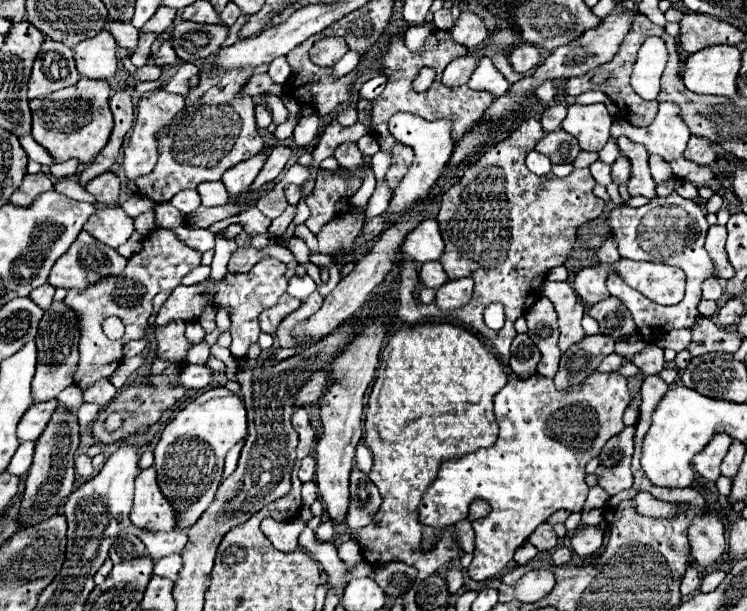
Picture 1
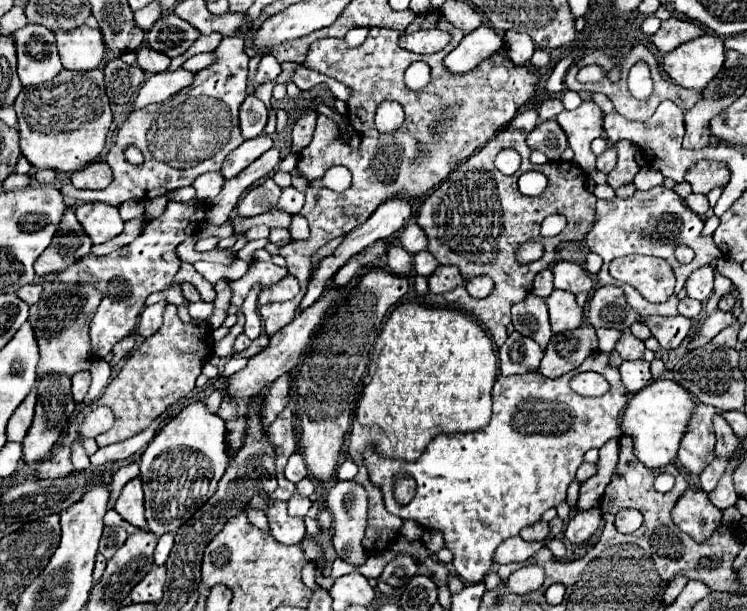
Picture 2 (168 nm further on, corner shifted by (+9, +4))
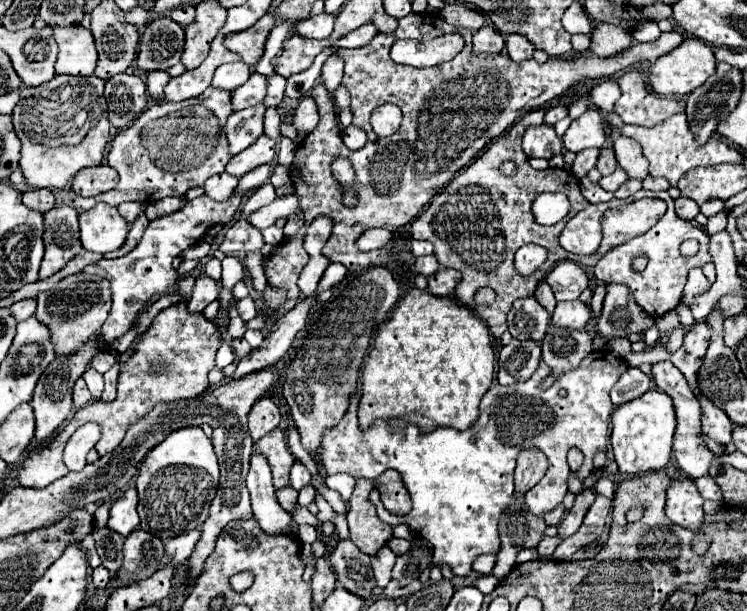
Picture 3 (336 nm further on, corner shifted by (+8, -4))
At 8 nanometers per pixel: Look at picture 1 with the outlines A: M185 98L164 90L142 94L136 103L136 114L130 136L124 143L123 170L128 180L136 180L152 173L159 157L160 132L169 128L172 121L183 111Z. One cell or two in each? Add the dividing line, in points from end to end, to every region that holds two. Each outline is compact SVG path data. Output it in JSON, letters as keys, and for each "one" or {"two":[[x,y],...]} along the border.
{"A":"one"}

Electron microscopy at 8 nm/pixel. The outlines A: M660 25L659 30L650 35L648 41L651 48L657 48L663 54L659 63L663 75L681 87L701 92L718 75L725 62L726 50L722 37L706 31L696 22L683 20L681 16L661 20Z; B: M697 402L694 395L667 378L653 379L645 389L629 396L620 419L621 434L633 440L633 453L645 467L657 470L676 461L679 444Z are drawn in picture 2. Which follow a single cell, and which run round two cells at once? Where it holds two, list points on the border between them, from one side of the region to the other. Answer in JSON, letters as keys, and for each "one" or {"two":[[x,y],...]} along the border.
{"A":{"two":[[707,31],[679,44],[663,55]]},"B":"one"}

